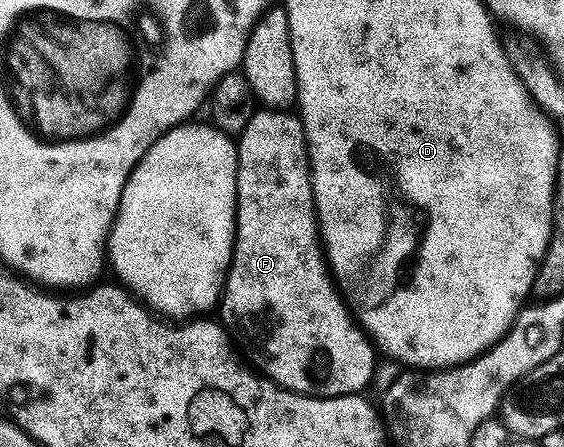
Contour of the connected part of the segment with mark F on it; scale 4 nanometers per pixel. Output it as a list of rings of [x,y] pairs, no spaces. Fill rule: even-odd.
[[[260,108],[238,134],[237,148],[235,252],[227,271],[225,305],[227,301],[227,313],[239,328],[242,352],[247,352],[251,356],[250,364],[280,389],[305,393],[309,397],[362,394],[375,373],[377,350],[351,316],[325,264],[321,238],[316,232],[315,199],[311,195],[311,170],[307,164],[303,122],[291,111]]]

